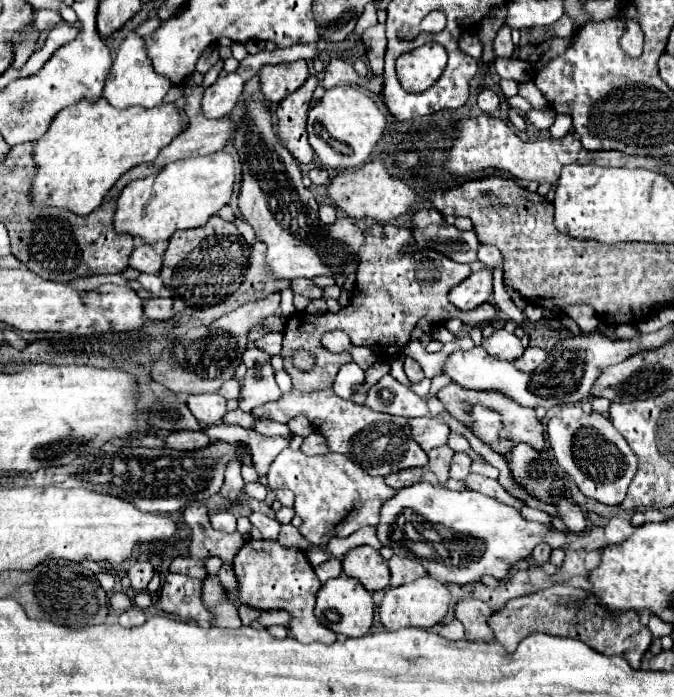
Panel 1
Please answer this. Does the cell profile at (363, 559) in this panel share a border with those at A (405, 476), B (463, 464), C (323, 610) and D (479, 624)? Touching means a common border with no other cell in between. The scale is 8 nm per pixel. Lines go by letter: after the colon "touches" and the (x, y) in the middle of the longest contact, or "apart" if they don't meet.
A: apart
B: apart
C: touches (358, 581)
D: apart

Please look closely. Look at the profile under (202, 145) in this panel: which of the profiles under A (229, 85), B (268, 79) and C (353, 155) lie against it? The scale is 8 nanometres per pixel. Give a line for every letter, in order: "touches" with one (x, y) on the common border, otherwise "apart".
A: touches (201, 105)
B: apart
C: apart

